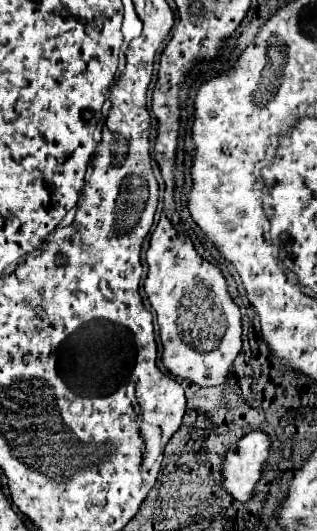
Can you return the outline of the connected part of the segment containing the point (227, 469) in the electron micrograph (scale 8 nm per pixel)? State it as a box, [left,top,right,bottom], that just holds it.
[221,430,269,502]

